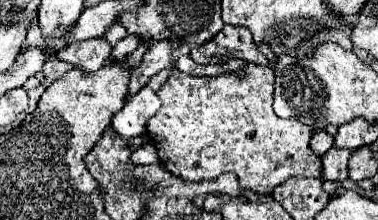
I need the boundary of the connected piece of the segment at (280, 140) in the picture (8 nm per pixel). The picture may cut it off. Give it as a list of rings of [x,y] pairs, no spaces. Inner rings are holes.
[[[252,62],[244,64],[240,72],[228,72],[210,78],[196,78],[180,70],[172,70],[168,82],[158,90],[162,106],[146,124],[146,132],[158,148],[162,166],[182,180],[200,180],[202,152],[212,152],[208,162],[212,178],[222,172],[234,172],[238,176],[240,190],[252,190],[256,194],[272,194],[276,186],[298,176],[322,178],[322,160],[310,148],[314,128],[298,118],[284,120],[276,116],[272,110],[274,82],[274,70],[270,66],[258,66]]]

